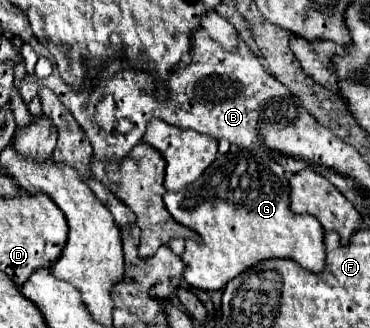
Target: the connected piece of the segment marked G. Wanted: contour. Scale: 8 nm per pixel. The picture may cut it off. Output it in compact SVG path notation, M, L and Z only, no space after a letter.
M261 150L219 154L195 184L179 192L165 192L163 200L179 224L201 236L201 242L187 239L181 256L185 262L183 278L191 288L221 290L243 270L269 258L291 258L305 270L323 270L325 250L319 220L289 210L289 180L285 170Z

